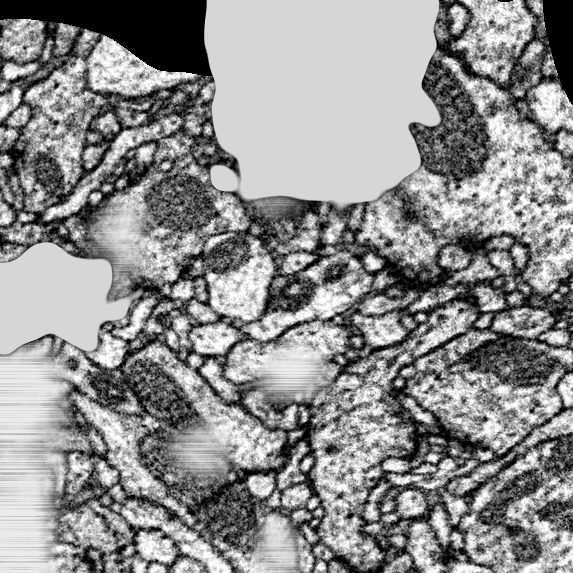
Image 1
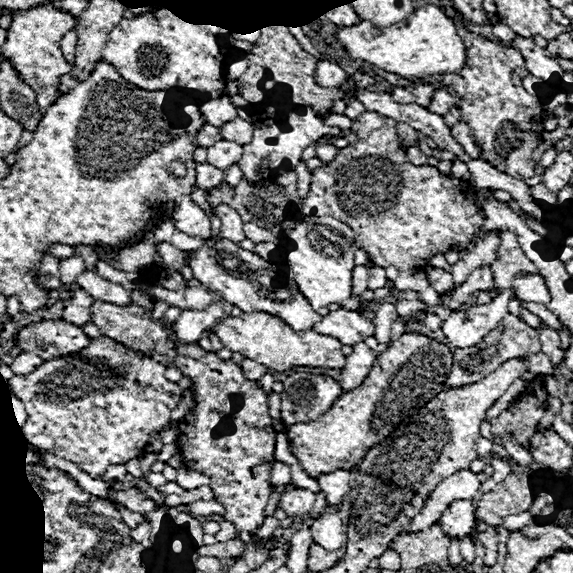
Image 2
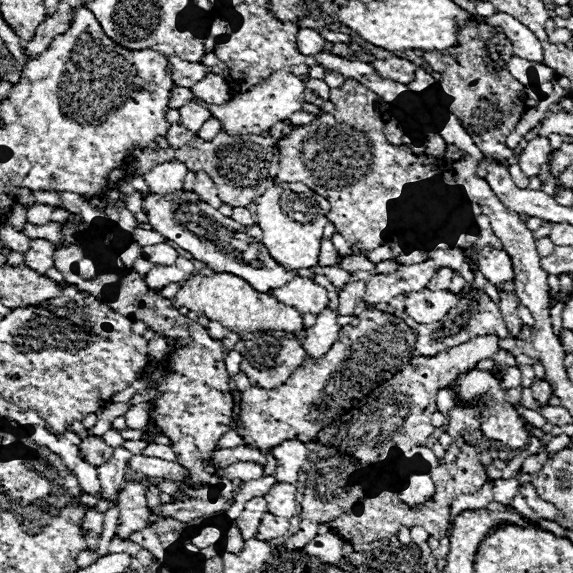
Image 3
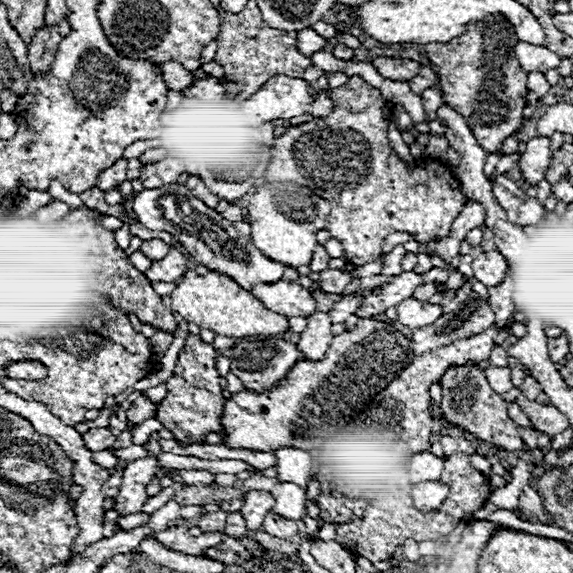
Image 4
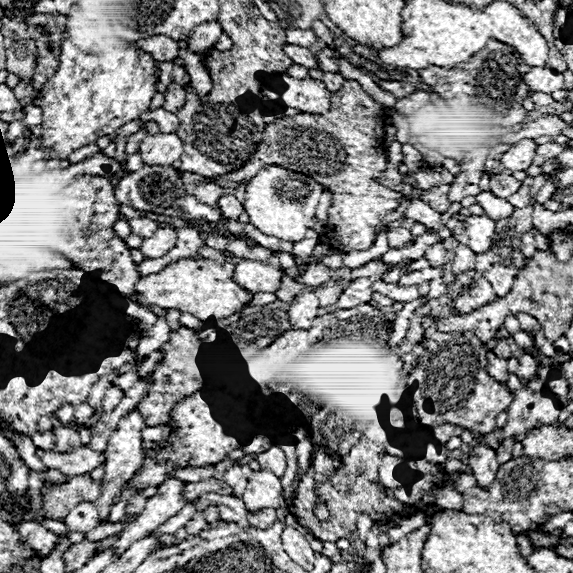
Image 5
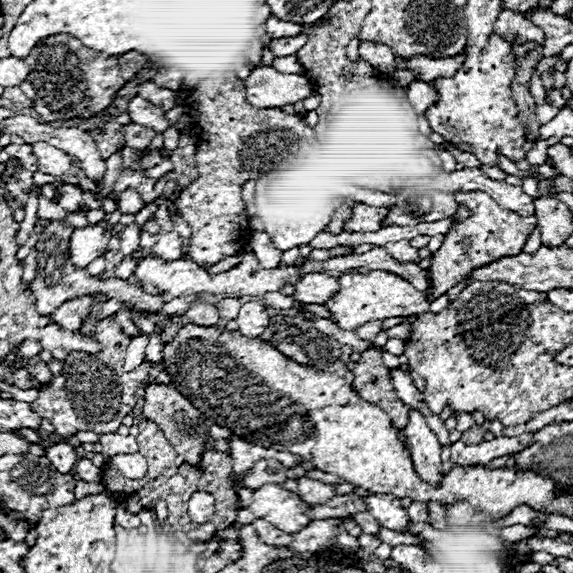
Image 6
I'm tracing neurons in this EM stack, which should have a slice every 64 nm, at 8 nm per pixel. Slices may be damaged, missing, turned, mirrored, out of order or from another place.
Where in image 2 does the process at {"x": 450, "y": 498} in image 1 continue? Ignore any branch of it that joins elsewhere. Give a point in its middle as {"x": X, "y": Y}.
{"x": 142, "y": 535}

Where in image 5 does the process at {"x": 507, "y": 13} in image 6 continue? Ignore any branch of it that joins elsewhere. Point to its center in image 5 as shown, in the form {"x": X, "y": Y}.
{"x": 62, "y": 3}

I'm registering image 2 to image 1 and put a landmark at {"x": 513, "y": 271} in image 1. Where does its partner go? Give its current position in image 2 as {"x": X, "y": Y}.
{"x": 60, "y": 286}

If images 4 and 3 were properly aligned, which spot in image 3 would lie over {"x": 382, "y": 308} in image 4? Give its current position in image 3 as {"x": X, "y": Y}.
{"x": 385, "y": 303}

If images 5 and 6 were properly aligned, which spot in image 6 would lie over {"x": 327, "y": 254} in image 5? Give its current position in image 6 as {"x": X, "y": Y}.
{"x": 239, "y": 261}

